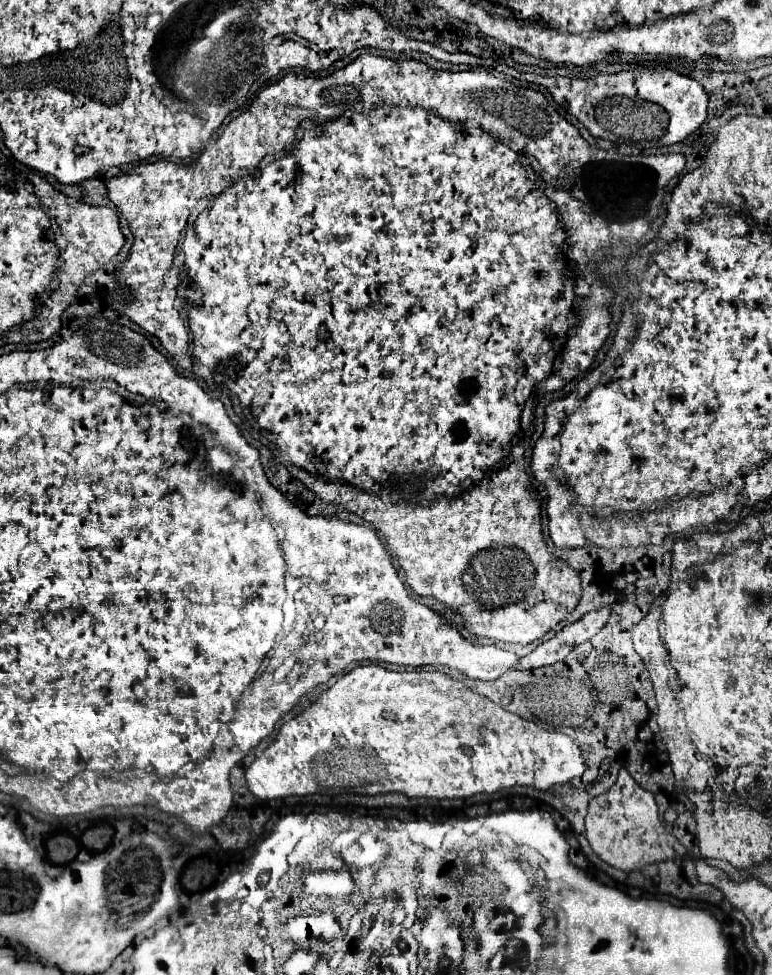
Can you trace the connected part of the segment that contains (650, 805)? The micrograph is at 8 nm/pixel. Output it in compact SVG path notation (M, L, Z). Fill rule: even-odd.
M625 768L619 771L615 785L607 793L597 795L589 803L585 831L593 851L621 871L639 871L651 863L681 855L681 843L659 821L653 793L641 789Z

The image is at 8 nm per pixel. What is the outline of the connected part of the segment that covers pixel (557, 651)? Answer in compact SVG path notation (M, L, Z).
M605 605L601 609L589 611L587 615L583 615L579 621L563 627L553 639L541 643L535 651L531 651L529 655L525 655L515 669L537 669L543 665L553 665L561 659L565 659L573 647L589 641L591 637L595 637L603 625L607 623L611 615L611 609Z

